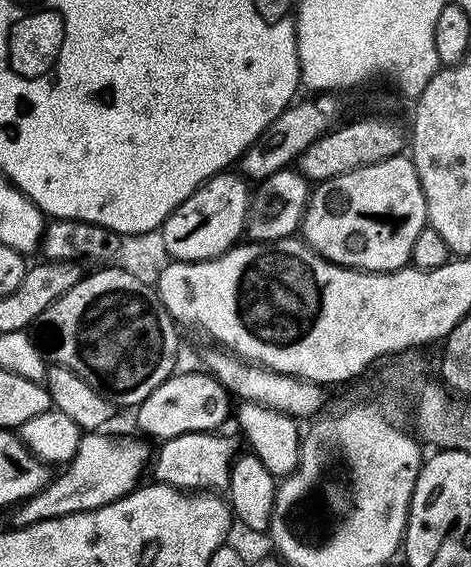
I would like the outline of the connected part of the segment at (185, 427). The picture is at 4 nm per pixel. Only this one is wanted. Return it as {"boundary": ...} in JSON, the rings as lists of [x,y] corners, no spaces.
{"boundary":[[[205,371],[181,372],[174,372],[173,376],[159,383],[159,387],[155,387],[155,391],[151,391],[151,395],[147,395],[147,399],[143,399],[141,404],[136,406],[137,425],[146,433],[146,438],[157,437],[158,442],[163,442],[184,433],[211,433],[220,430],[220,425],[228,417],[230,420],[231,394],[216,378]]]}

